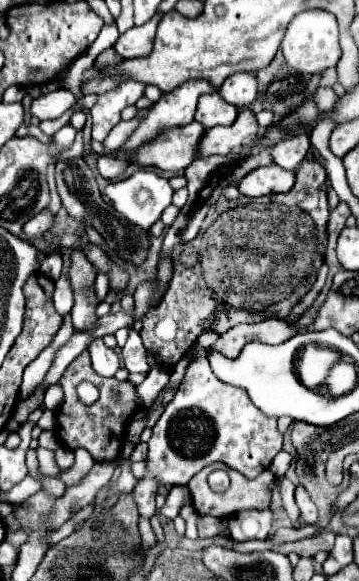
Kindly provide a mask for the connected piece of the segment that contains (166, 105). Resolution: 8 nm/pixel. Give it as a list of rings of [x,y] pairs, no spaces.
[[[191,79],[191,81],[185,81],[181,87],[177,87],[177,91],[163,93],[163,97],[151,109],[151,113],[141,121],[141,125],[135,129],[135,133],[121,147],[121,159],[127,159],[125,157],[127,151],[157,137],[157,133],[161,129],[191,123],[193,115],[195,115],[197,99],[203,93],[215,93],[215,89],[211,87],[211,83],[207,79]]]

